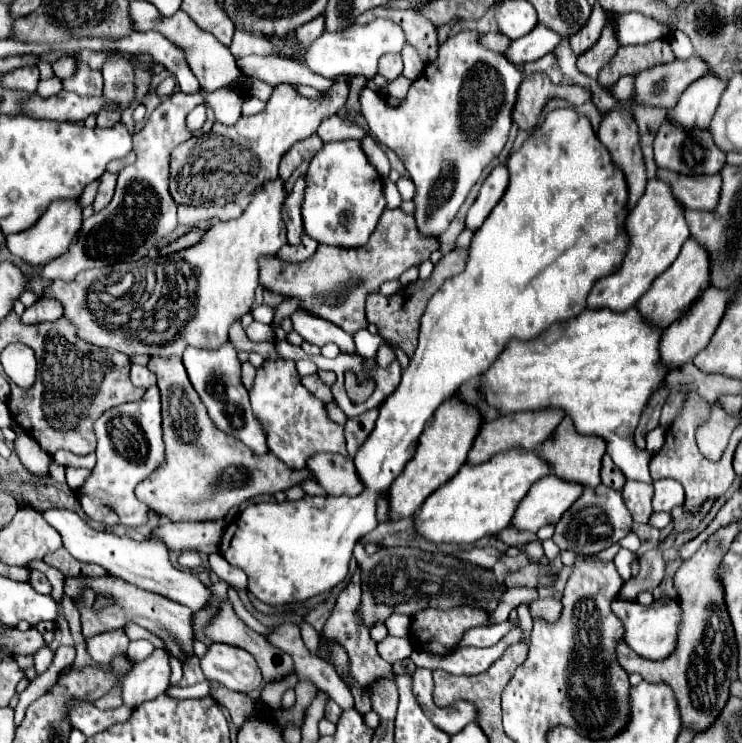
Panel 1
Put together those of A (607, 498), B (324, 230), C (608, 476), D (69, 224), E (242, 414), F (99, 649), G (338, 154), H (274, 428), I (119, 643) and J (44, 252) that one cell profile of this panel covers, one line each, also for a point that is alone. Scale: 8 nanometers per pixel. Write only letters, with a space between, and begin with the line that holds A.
A
B G
C
D J
E
F I
H

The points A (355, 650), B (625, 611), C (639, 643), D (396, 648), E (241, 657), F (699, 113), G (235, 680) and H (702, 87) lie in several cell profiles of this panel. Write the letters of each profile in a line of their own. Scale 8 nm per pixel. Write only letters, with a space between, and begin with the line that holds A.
A
B C
D
E G
F H

